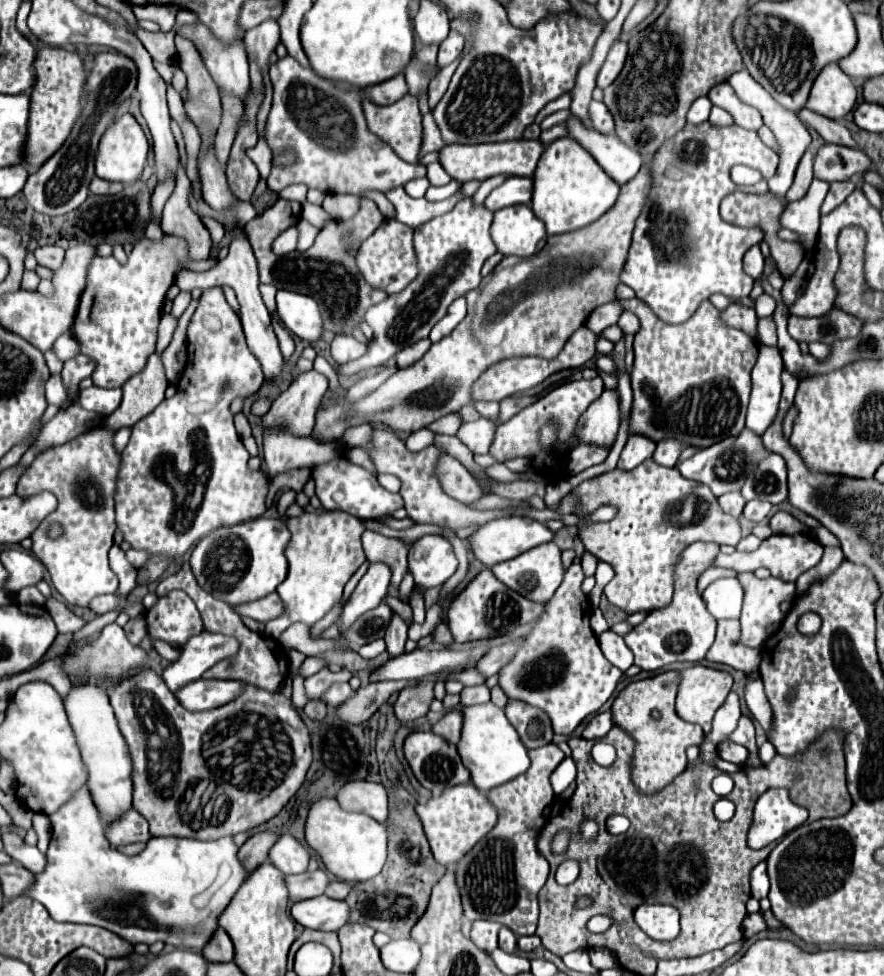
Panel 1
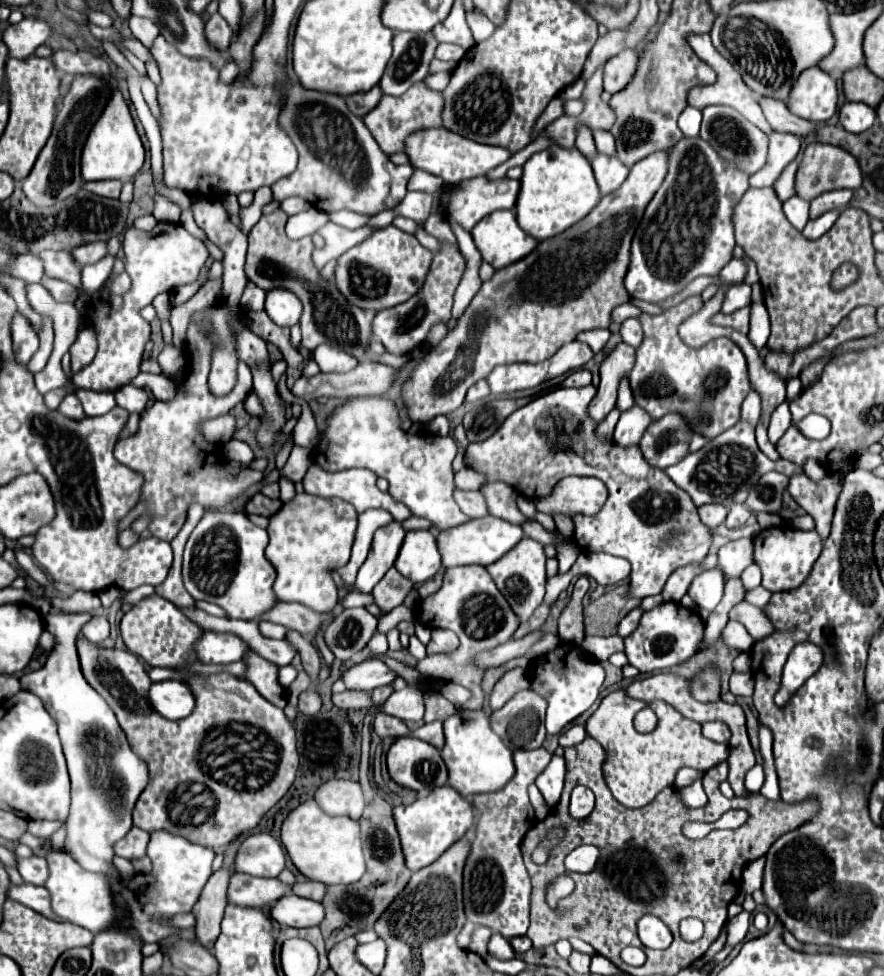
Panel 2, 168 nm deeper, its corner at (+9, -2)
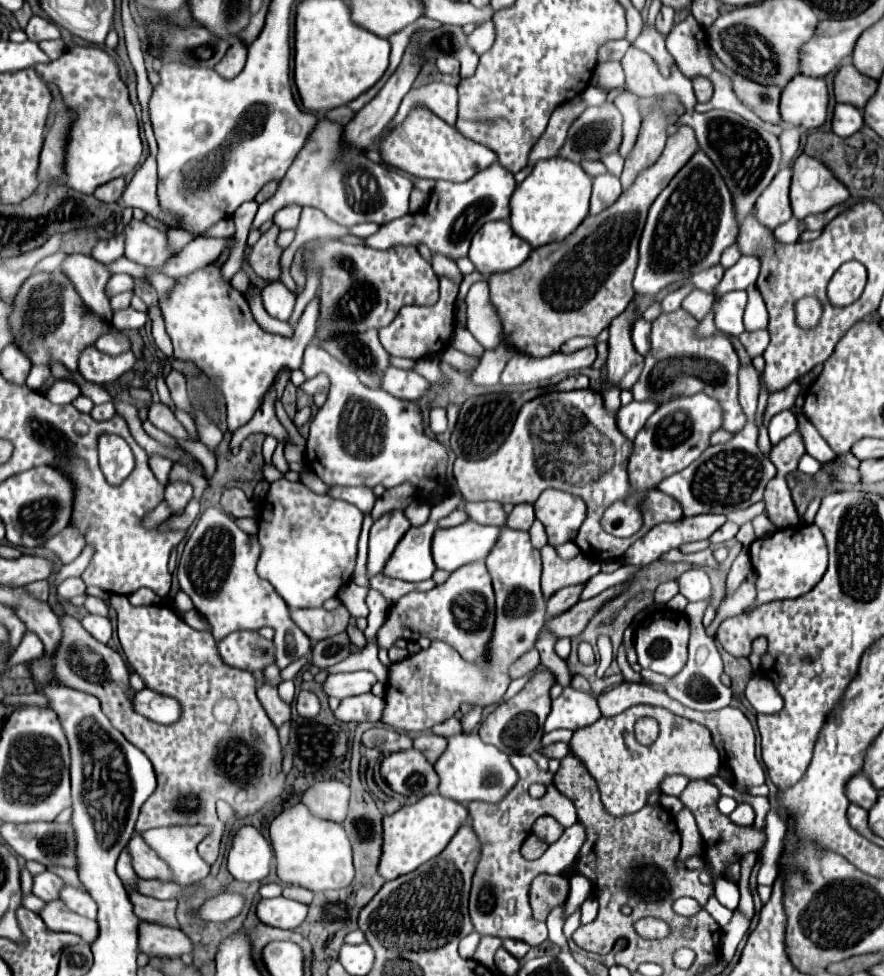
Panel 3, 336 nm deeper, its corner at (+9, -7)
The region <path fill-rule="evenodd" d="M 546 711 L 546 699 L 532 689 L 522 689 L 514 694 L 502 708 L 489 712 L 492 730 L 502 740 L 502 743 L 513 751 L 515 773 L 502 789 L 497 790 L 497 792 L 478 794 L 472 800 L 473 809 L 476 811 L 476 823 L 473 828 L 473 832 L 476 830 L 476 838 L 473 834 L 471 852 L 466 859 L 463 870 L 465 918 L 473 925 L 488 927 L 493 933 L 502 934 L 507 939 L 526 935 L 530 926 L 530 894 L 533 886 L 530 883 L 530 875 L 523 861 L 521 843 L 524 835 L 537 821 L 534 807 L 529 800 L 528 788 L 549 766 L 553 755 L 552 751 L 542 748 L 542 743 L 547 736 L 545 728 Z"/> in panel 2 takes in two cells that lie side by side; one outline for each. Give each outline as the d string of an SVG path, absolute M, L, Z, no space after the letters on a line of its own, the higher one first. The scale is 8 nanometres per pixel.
M522 689L500 709L489 712L490 726L502 743L511 751L535 750L542 747L547 736L545 713L547 701L532 689Z
M545 748L513 751L514 776L497 792L474 796L476 811L476 838L473 834L471 852L463 870L463 902L465 918L473 925L490 928L493 933L511 939L524 936L530 924L530 894L532 884L521 853L524 835L536 823L528 788L542 774L552 758L552 751Z

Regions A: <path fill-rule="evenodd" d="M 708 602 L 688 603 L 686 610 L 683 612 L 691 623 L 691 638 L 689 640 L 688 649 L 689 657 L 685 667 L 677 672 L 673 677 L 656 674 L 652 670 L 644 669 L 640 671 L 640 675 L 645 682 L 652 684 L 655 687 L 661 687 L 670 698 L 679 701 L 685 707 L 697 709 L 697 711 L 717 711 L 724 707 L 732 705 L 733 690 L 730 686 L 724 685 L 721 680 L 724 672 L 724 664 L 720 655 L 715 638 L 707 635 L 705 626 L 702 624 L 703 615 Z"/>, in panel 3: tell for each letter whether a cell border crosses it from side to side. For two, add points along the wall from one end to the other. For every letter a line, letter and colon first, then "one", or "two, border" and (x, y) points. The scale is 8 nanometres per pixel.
A: one

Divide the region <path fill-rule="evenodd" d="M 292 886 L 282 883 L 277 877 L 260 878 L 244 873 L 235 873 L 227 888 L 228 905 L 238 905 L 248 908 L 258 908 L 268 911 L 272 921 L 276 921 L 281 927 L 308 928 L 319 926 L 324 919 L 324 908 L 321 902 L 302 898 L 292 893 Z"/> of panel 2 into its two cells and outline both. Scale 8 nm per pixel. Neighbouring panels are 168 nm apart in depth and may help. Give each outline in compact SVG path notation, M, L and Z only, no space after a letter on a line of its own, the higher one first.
M235 873L228 883L227 902L228 905L269 910L280 898L292 893L292 889L292 886L282 883L277 877L260 878Z
M294 893L280 898L267 911L272 921L276 921L281 927L308 928L319 926L324 919L324 908L321 906L321 902L302 898Z

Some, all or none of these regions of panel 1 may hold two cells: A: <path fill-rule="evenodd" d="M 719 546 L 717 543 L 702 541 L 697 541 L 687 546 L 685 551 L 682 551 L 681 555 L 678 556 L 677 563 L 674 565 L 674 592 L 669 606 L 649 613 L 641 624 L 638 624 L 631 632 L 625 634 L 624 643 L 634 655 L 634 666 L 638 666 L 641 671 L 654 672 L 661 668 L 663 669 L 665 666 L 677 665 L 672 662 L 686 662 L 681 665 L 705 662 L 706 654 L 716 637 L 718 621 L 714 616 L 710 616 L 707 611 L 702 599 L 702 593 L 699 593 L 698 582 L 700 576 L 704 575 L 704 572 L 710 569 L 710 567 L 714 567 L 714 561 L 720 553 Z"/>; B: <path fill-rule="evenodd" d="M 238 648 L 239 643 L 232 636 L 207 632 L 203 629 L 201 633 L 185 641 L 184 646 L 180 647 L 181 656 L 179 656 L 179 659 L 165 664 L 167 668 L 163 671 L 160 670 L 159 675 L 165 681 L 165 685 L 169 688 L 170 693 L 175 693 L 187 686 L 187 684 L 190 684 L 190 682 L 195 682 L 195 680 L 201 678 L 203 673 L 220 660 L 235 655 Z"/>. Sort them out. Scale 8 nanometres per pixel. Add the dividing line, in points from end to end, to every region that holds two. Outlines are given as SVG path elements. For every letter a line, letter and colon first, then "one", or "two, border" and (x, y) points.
A: one
B: one

